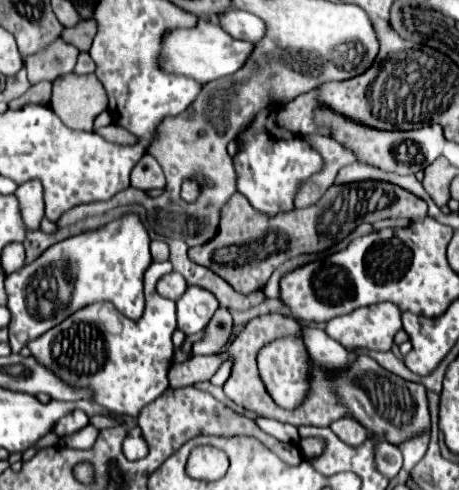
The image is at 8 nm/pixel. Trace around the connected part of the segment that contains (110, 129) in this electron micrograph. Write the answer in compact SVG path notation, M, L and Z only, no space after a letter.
M109 124L107 128L99 128L97 132L115 144L135 144L137 142L137 138L133 134L129 134L125 128L121 128L117 124Z

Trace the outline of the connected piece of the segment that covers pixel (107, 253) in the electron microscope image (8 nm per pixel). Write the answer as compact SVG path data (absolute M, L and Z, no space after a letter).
M127 214L105 228L99 228L95 232L79 234L73 238L63 240L61 244L51 246L45 250L35 262L27 264L25 268L5 276L5 290L7 290L7 308L11 312L11 322L9 322L9 344L15 354L21 352L23 346L27 346L31 340L39 338L53 326L57 326L61 320L71 316L75 310L91 304L91 302L101 302L109 300L115 304L115 308L131 318L137 320L141 318L141 312L145 310L145 294L143 294L143 272L151 264L151 254L149 254L149 236L145 226L135 214Z

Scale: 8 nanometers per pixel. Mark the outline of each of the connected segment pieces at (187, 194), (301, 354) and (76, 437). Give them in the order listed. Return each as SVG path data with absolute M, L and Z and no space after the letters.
M184 180L181 187L181 198L187 202L192 203L197 199L199 192L198 185L193 180Z
M281 338L281 340L275 340L267 346L263 346L259 356L257 356L261 380L265 382L265 388L271 394L271 398L281 408L299 406L303 402L305 394L309 392L309 378L307 378L309 364L307 364L307 354L305 352L307 352L307 348L305 348L305 344L301 344L301 340Z
M87 424L83 430L79 430L71 436L65 436L63 444L69 448L75 448L75 450L89 450L95 444L97 436L99 436L99 430L93 424Z

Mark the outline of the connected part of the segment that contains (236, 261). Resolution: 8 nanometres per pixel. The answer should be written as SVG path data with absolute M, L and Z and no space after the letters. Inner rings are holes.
M331 186L325 192L325 196L309 208L267 216L251 208L249 200L245 200L245 196L237 192L229 200L229 204L225 204L221 210L221 224L217 236L203 246L189 248L189 258L195 264L201 264L211 272L215 272L217 276L221 276L239 294L259 292L263 290L263 286L267 284L269 276L277 266L295 258L297 254L317 254L329 250L335 242L347 238L361 224L361 214L357 214L357 210L351 212L349 200L351 198L347 186ZM243 258L269 258L269 260L243 262Z

